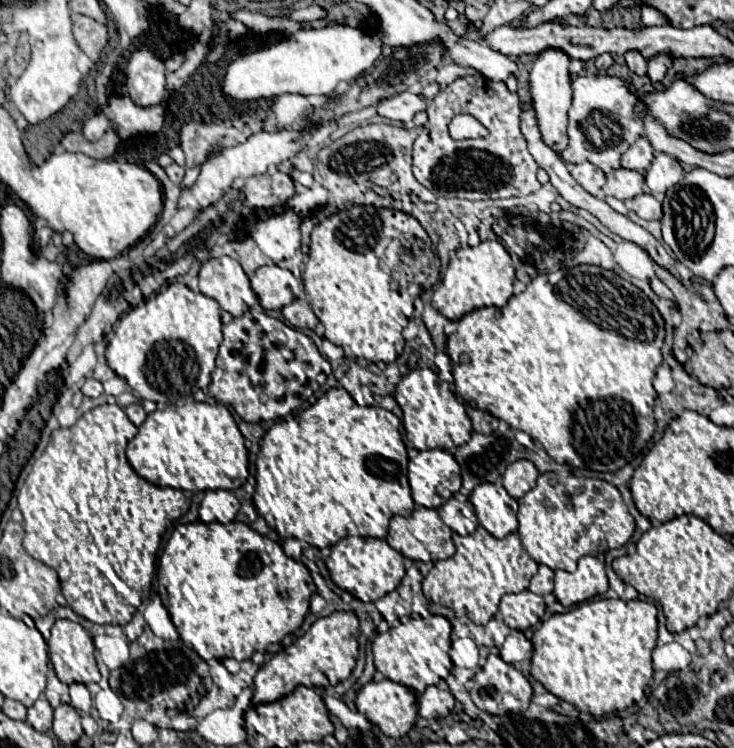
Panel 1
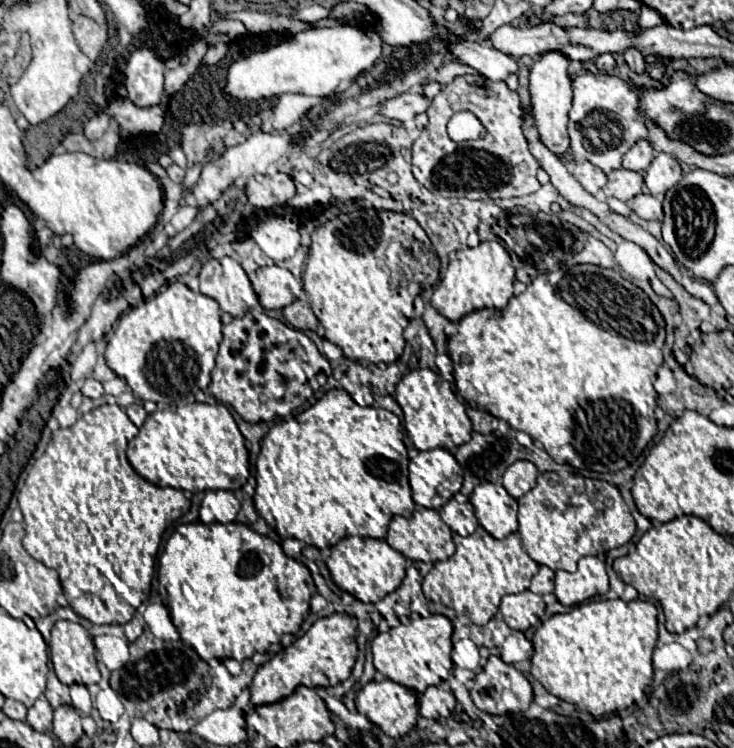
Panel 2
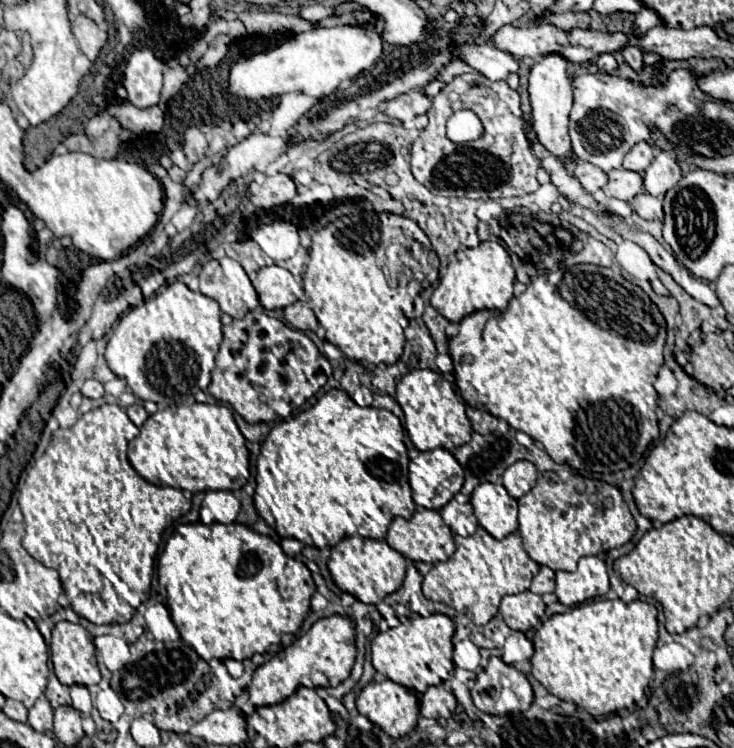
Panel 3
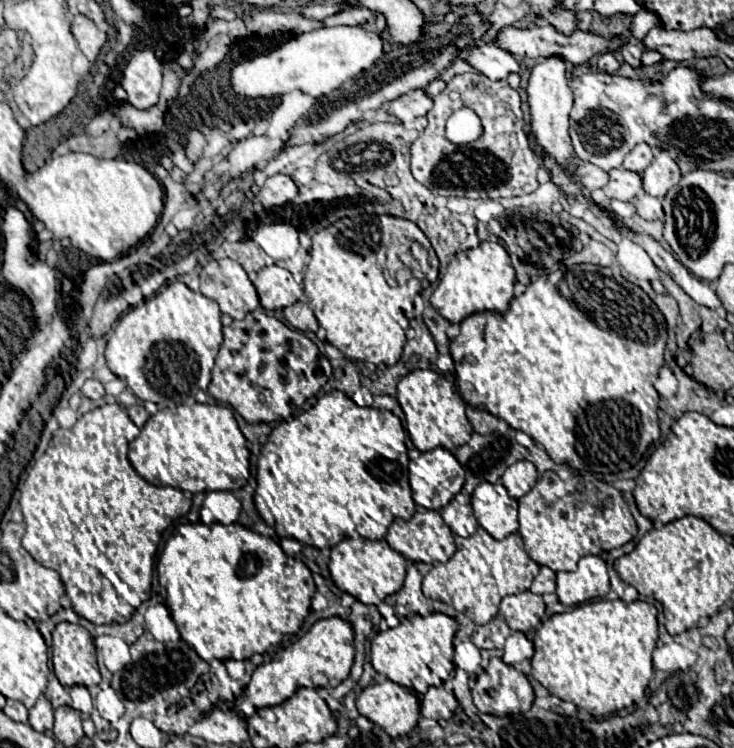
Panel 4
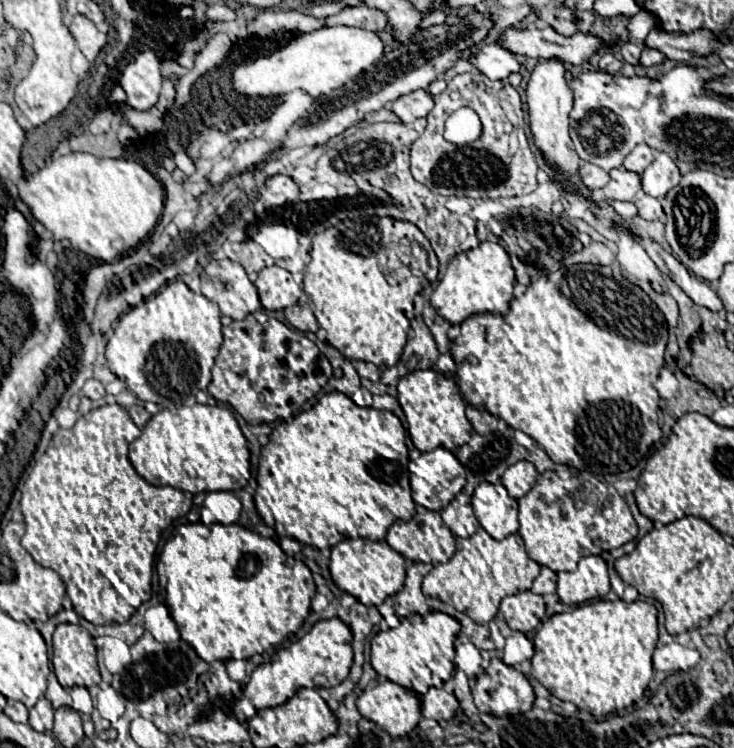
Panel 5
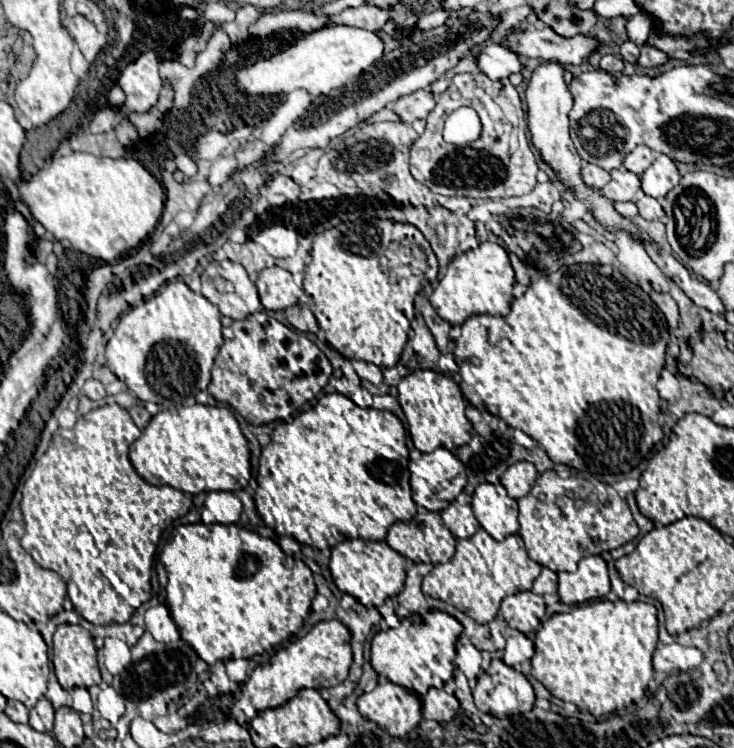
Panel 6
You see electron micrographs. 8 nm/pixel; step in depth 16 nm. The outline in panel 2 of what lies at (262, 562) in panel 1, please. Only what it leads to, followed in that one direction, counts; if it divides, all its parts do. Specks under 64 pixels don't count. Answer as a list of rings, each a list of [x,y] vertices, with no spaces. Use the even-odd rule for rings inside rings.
[[[182,524],[166,542],[166,548],[158,560],[158,584],[164,592],[164,606],[170,612],[174,626],[180,632],[178,640],[184,640],[198,652],[204,662],[232,658],[241,663],[252,654],[264,654],[270,644],[278,644],[284,634],[294,634],[306,614],[310,612],[310,598],[316,592],[310,570],[290,556],[286,556],[278,542],[268,536],[260,536],[246,524]]]

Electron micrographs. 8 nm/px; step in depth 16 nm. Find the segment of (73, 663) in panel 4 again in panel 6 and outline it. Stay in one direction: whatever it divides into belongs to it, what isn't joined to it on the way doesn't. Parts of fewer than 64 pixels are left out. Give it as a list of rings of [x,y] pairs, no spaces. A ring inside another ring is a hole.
[[[62,624],[54,634],[54,672],[64,690],[90,688],[102,682],[92,634],[82,626]]]

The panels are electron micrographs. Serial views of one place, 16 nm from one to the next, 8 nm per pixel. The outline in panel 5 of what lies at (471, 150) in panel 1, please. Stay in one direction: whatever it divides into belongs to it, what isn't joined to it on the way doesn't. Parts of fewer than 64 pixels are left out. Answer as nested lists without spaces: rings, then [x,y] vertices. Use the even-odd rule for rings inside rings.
[[[480,72],[458,74],[450,80],[448,88],[442,94],[438,94],[434,100],[436,100],[436,106],[428,114],[428,126],[422,132],[422,136],[412,144],[412,150],[410,150],[410,172],[418,182],[428,186],[434,194],[442,194],[442,196],[468,196],[468,198],[492,198],[492,200],[506,198],[506,196],[524,196],[536,188],[538,184],[536,182],[536,172],[538,172],[536,154],[532,152],[530,140],[526,136],[526,122],[524,122],[520,96],[516,88],[510,86],[508,80],[492,82],[488,76]],[[462,106],[476,110],[476,114],[482,120],[482,136],[466,146],[454,146],[444,140],[442,130],[444,130],[446,118]]]

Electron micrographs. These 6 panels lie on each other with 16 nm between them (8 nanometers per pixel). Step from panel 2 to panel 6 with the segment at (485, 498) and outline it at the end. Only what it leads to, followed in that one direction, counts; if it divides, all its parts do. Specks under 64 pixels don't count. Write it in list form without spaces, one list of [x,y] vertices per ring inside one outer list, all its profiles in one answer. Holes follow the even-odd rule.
[[[483,482],[472,496],[472,510],[482,528],[494,538],[504,540],[518,532],[518,504],[501,484]]]

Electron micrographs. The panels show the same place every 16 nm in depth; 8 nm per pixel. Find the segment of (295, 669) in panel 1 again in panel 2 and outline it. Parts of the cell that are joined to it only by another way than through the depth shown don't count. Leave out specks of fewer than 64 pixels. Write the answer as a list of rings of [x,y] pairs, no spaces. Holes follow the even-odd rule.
[[[332,614],[328,618],[320,618],[302,638],[298,638],[292,646],[284,648],[270,662],[262,664],[256,670],[250,686],[250,702],[254,706],[274,704],[288,698],[298,686],[314,688],[310,680],[310,674],[314,672],[322,672],[328,678],[330,686],[334,687],[350,676],[356,654],[356,620],[346,614]]]

